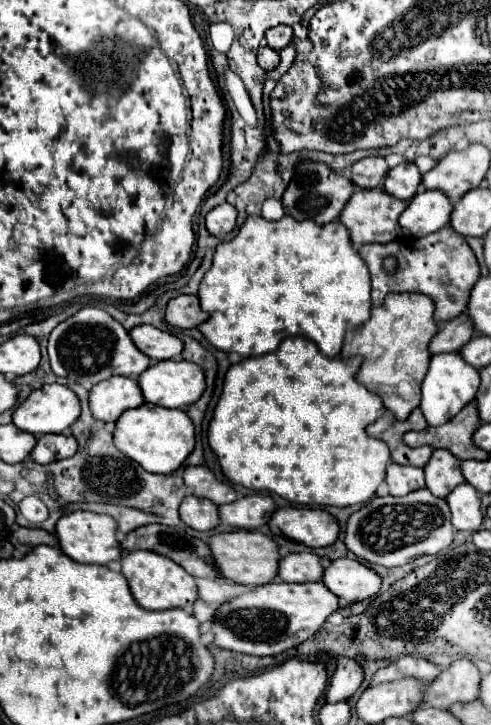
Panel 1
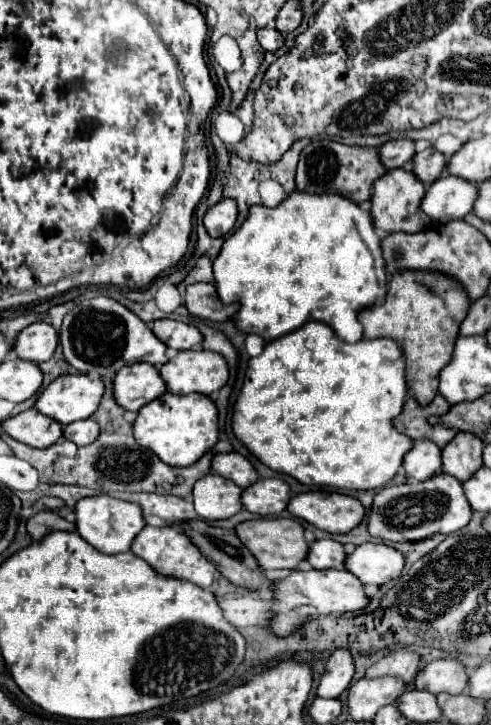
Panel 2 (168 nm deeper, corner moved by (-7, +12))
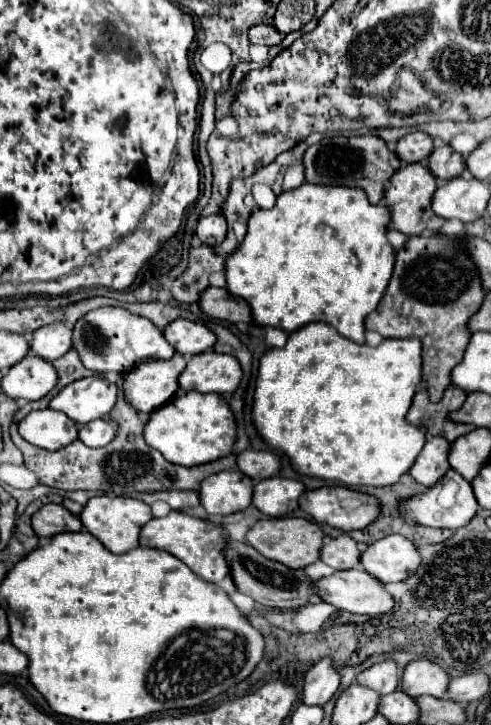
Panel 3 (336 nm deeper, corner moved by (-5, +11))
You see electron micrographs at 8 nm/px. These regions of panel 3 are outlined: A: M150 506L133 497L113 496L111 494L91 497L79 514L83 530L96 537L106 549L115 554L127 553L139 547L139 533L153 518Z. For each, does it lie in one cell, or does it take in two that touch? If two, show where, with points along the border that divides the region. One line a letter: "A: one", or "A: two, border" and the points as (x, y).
A: one

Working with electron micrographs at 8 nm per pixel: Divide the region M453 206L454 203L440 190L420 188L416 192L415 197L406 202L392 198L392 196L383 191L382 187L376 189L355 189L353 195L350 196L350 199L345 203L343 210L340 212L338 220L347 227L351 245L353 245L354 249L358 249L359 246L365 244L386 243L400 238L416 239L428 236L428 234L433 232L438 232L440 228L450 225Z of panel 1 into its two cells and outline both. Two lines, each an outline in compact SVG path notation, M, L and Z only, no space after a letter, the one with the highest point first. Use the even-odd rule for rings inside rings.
M355 189L350 199L345 203L338 220L345 225L349 232L351 245L354 249L371 243L386 243L402 238L402 230L398 222L400 214L407 207L407 202L392 198L383 191L376 189Z
M418 189L400 214L402 238L416 239L450 225L454 203L440 190Z

